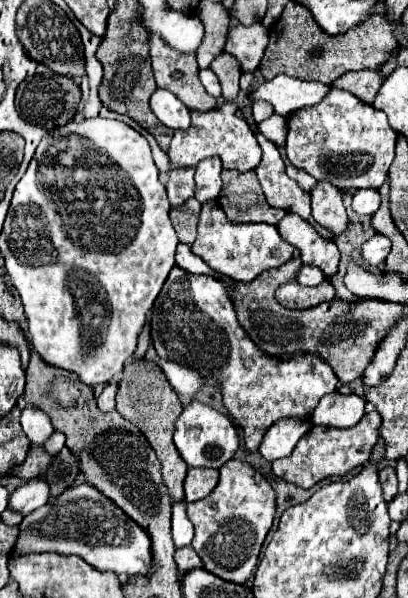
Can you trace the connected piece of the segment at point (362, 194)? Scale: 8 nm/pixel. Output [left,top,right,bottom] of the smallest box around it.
[351,190,381,216]

